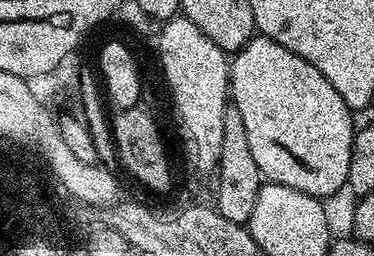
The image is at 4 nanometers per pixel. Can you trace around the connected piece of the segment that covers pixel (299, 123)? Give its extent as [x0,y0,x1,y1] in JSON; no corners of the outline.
[230,34,356,198]

